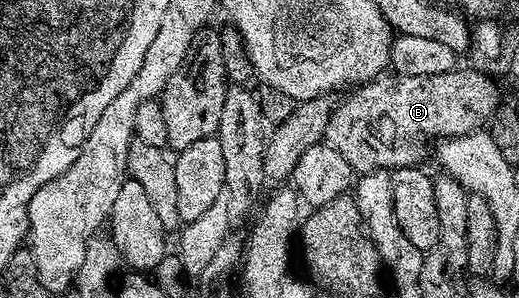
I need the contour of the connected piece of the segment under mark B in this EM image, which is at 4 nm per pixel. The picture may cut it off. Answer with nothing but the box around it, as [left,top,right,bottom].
[325,70,500,174]

